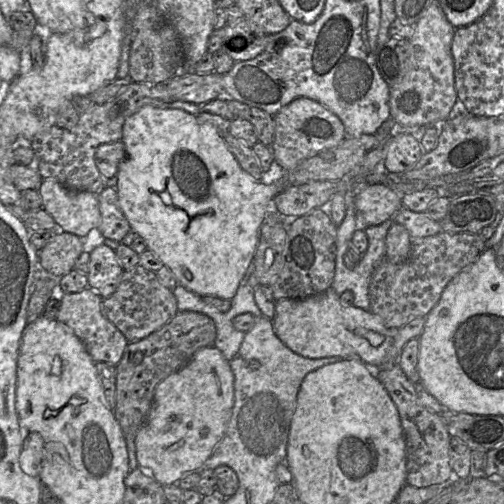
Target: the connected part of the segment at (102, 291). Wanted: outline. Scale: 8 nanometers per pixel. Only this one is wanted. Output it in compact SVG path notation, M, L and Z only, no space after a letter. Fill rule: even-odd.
M102 244L90 253L88 287L103 299L112 295L118 288L124 269L116 251Z

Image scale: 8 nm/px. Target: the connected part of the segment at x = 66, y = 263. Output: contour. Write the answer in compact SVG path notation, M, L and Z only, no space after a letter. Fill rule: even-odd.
M57 228L48 243L38 252L39 265L48 274L59 279L74 269L82 253L82 239Z

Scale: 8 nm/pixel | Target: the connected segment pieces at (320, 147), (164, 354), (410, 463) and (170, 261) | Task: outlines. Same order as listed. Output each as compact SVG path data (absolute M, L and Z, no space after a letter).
M300 97L285 105L274 116L275 130L270 146L274 160L286 171L322 151L336 147L347 135L341 120L319 102Z
M178 311L163 327L144 339L129 342L116 366L115 417L123 434L136 436L151 410L157 385L184 367L193 355L204 347L214 346L217 330L214 321L205 314Z
M399 364L381 370L377 379L387 390L400 416L406 445L406 484L428 487L445 482L450 477L452 468L449 458L450 435L441 415L421 403L414 384L409 381Z
M145 105L128 117L123 124L121 141L125 146L125 158L118 165L117 196L120 209L128 220L131 230L141 237L147 248L153 252L175 275L179 286L199 295L231 300L238 290L257 249L260 230L268 215L269 205L274 197L287 186L285 177L271 185L266 185L244 171L234 154L228 148L223 134L210 122L199 121L195 115L181 109L160 108Z

